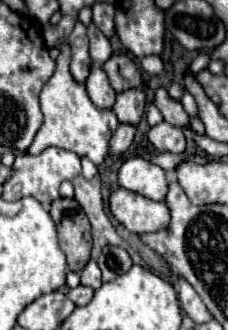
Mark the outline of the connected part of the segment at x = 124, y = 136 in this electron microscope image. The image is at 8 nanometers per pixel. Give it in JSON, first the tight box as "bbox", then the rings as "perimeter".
{"bbox":[110,124,136,156],"perimeter":[[[120,124],[118,130],[114,132],[114,136],[110,138],[110,156],[120,156],[122,152],[128,150],[128,146],[132,144],[136,128],[130,124]]]}

